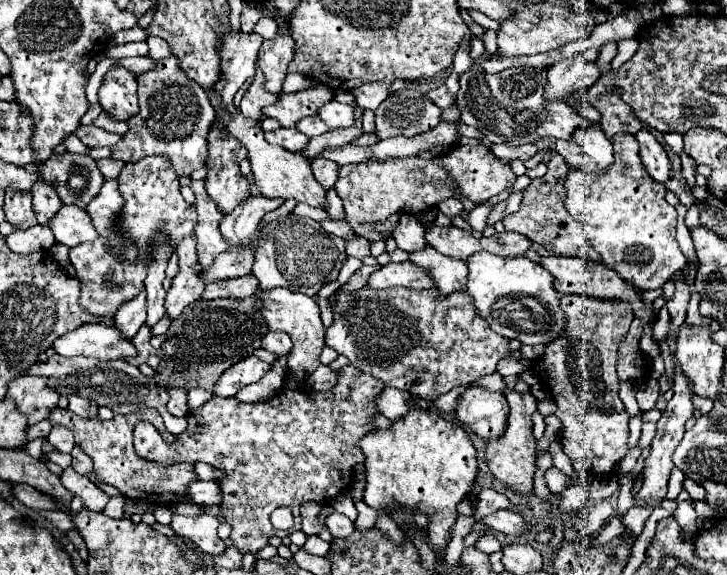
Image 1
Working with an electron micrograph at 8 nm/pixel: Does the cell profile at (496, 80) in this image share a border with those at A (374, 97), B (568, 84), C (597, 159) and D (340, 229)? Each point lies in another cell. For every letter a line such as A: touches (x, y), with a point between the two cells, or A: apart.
A: apart
B: touches (543, 95)
C: touches (578, 129)
D: apart

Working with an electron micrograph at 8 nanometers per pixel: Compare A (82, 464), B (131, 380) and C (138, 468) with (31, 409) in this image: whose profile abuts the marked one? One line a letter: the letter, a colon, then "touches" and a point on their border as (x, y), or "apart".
A: apart
B: touches (46, 382)
C: touches (50, 411)

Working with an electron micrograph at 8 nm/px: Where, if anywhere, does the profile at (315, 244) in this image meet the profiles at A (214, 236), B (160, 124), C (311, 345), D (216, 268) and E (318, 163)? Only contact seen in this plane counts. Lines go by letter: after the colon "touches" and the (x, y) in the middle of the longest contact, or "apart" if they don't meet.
A: apart
B: apart
C: touches (288, 289)
D: touches (252, 257)
E: apart

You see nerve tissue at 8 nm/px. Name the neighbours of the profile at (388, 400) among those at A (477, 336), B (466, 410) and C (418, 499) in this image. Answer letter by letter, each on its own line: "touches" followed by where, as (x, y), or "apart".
A: touches (398, 389)
B: apart
C: touches (405, 411)

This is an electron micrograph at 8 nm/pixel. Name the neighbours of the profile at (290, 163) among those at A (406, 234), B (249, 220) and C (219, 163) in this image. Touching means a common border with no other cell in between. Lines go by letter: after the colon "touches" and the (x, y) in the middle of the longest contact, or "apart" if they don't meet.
A: apart
B: touches (270, 198)
C: touches (240, 143)

